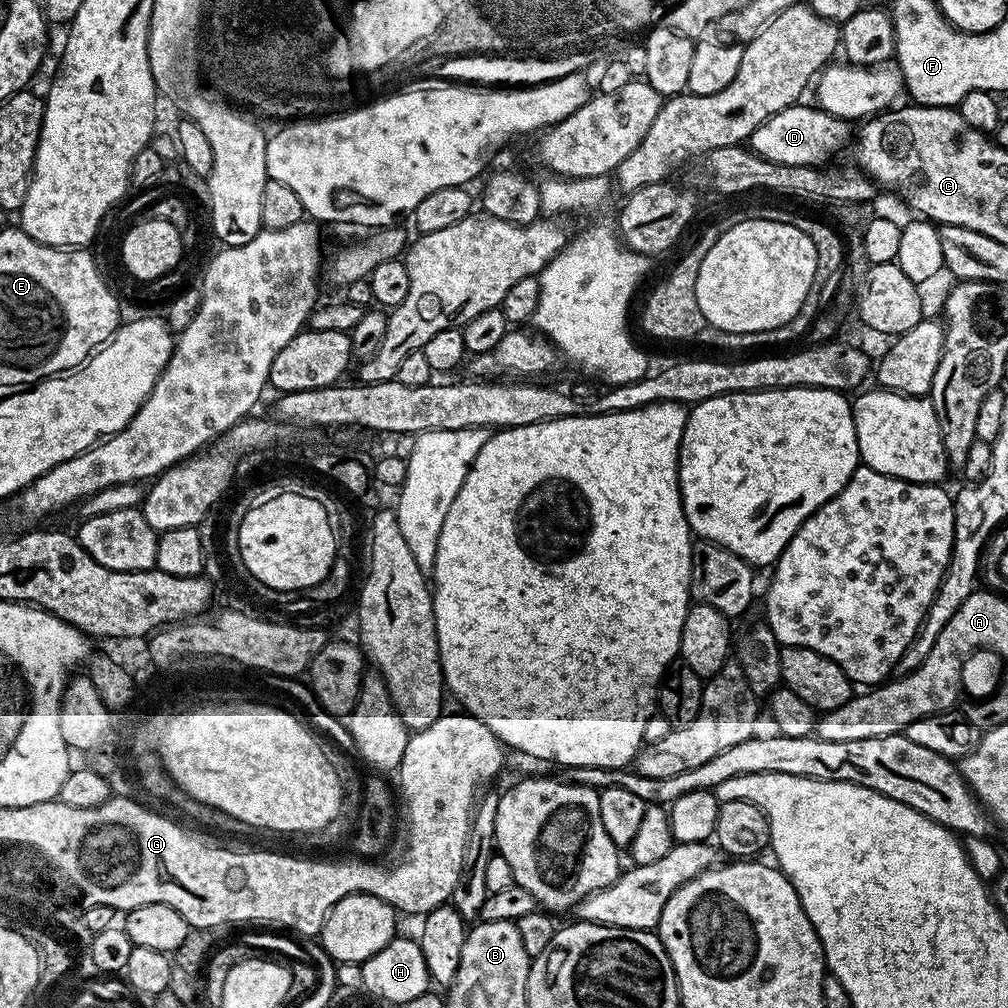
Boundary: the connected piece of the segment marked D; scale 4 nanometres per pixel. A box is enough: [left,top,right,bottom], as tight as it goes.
[750,102,854,166]

